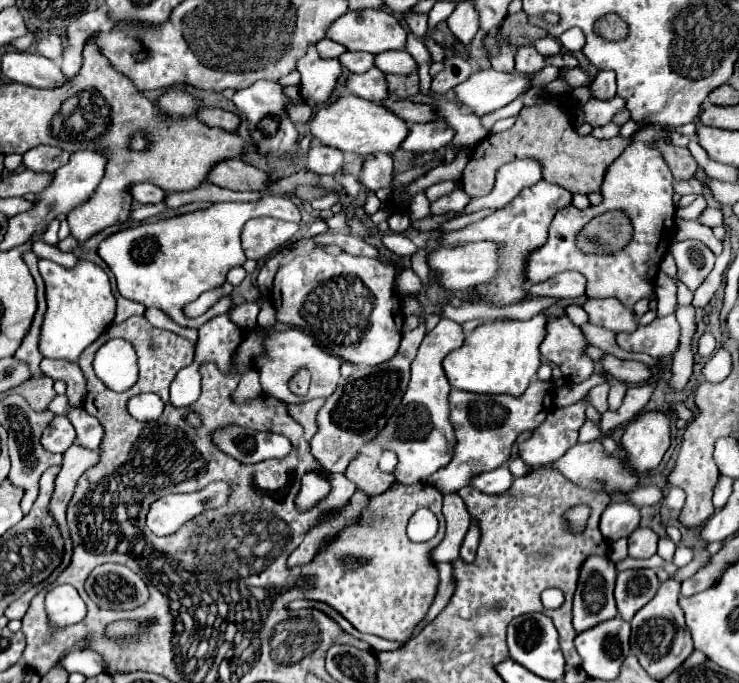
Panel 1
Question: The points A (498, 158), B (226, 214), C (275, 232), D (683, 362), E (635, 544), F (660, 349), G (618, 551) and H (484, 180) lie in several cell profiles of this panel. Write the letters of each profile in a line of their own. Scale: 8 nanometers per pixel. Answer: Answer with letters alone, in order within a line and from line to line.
A H
B
C
D
E
F
G

